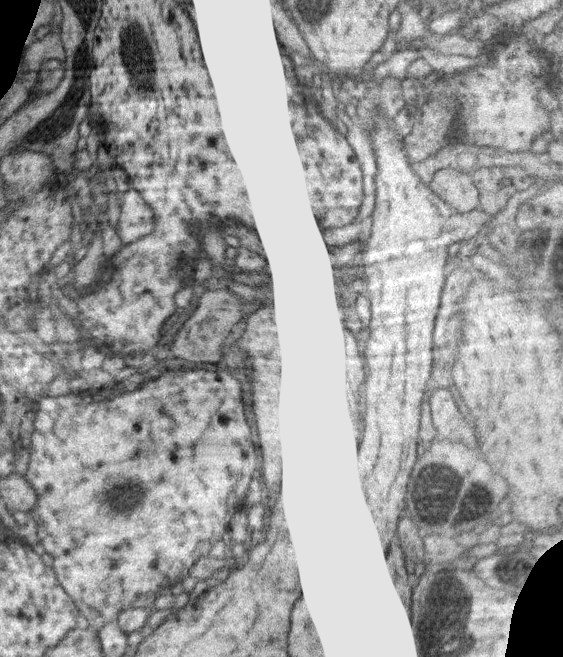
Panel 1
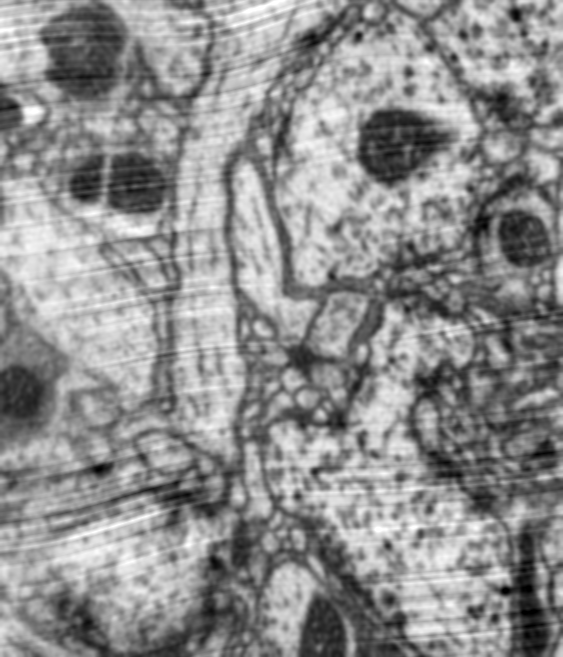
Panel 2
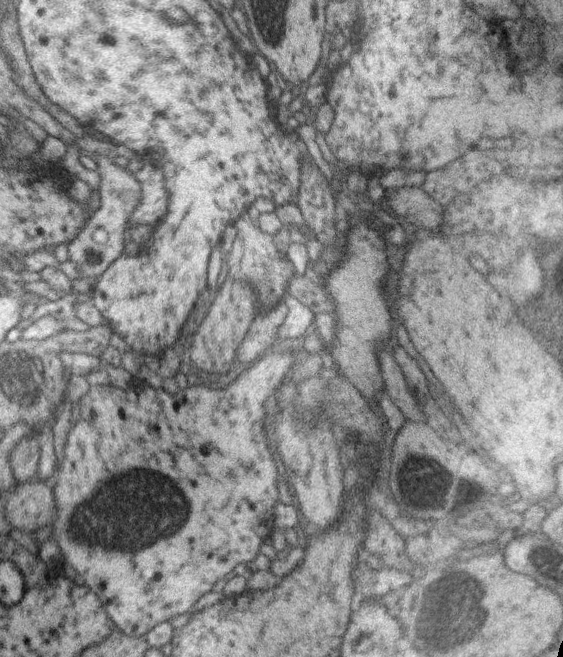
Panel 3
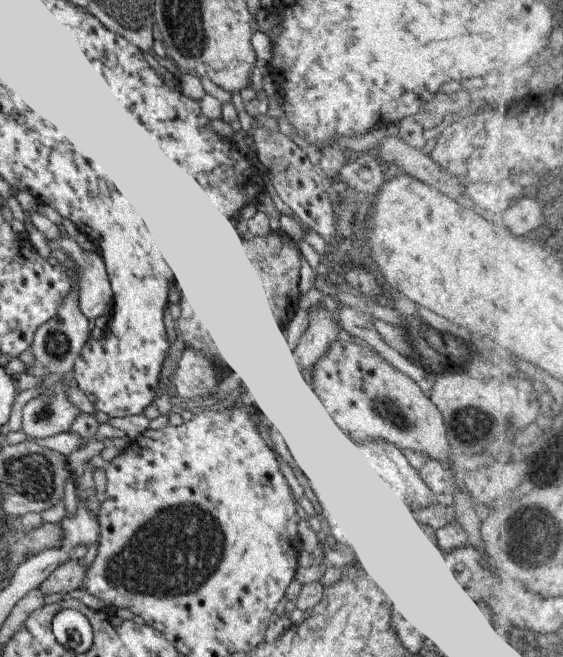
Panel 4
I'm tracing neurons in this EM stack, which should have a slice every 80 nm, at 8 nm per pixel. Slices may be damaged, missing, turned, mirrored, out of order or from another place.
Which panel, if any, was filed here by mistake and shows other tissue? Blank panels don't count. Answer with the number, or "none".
none

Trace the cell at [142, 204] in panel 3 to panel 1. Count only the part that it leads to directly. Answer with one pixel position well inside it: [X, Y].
[135, 221]

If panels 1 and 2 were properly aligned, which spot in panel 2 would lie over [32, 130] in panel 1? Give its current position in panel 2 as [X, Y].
[562, 489]

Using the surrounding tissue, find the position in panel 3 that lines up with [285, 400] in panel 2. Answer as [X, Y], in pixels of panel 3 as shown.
[292, 235]

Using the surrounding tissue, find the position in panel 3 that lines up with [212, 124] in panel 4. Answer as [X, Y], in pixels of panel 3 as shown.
[262, 112]

